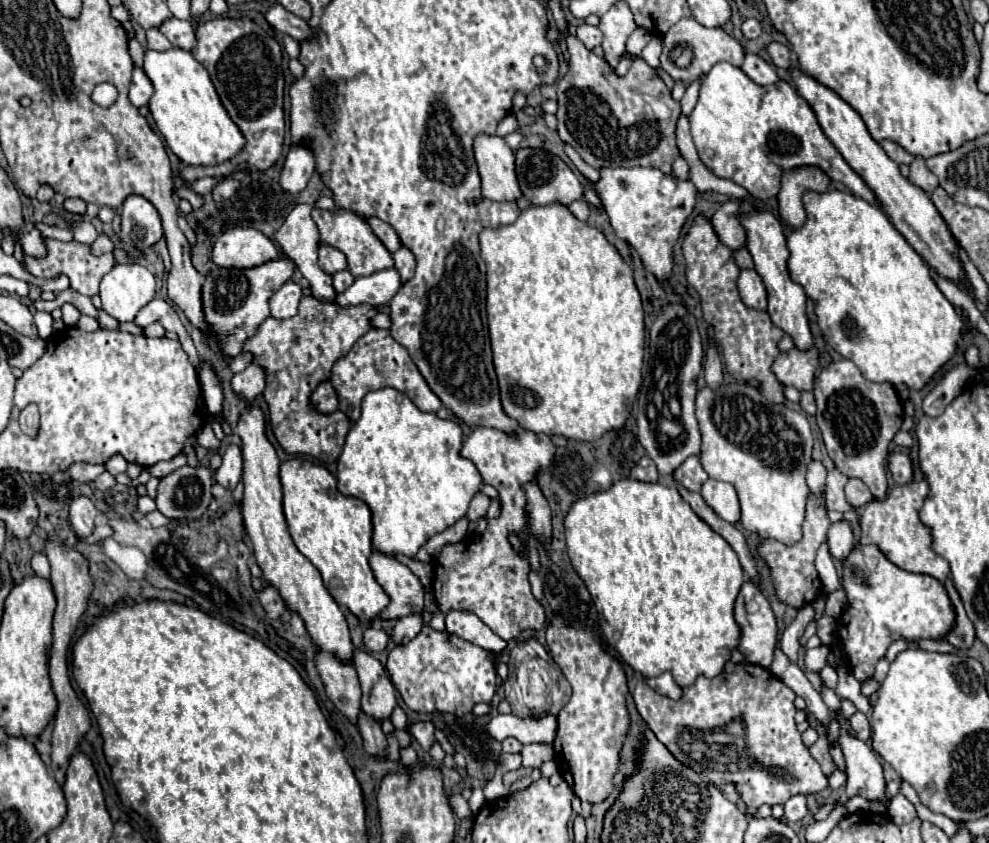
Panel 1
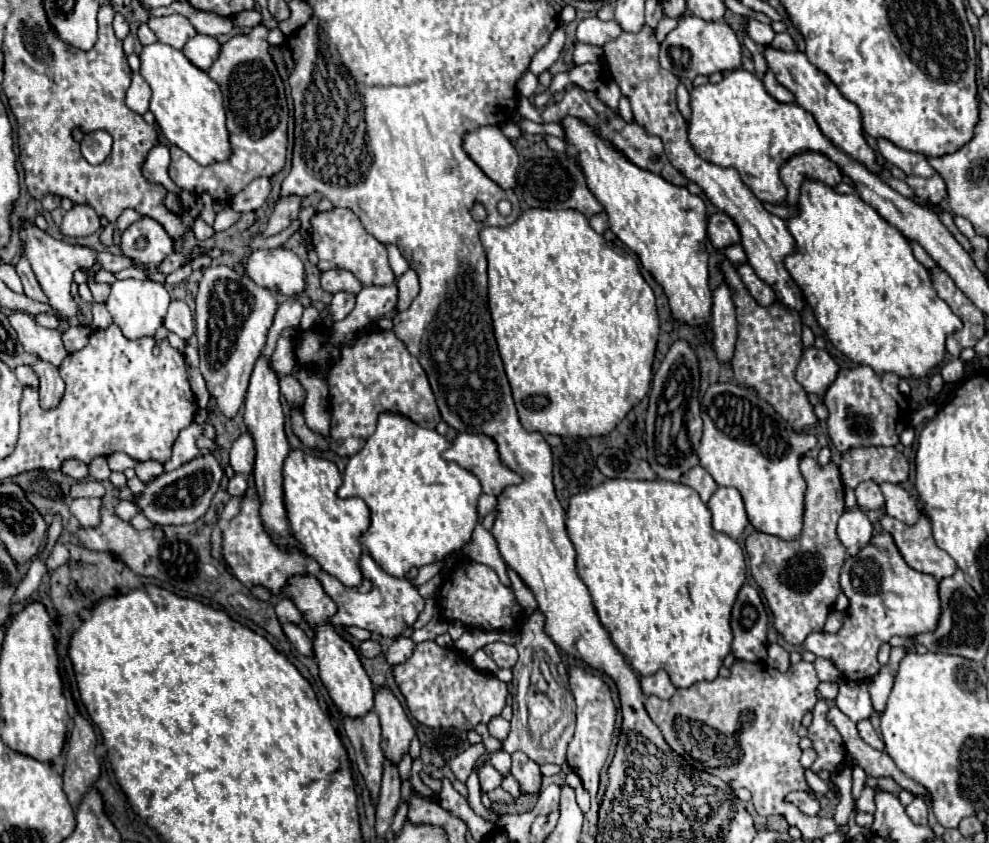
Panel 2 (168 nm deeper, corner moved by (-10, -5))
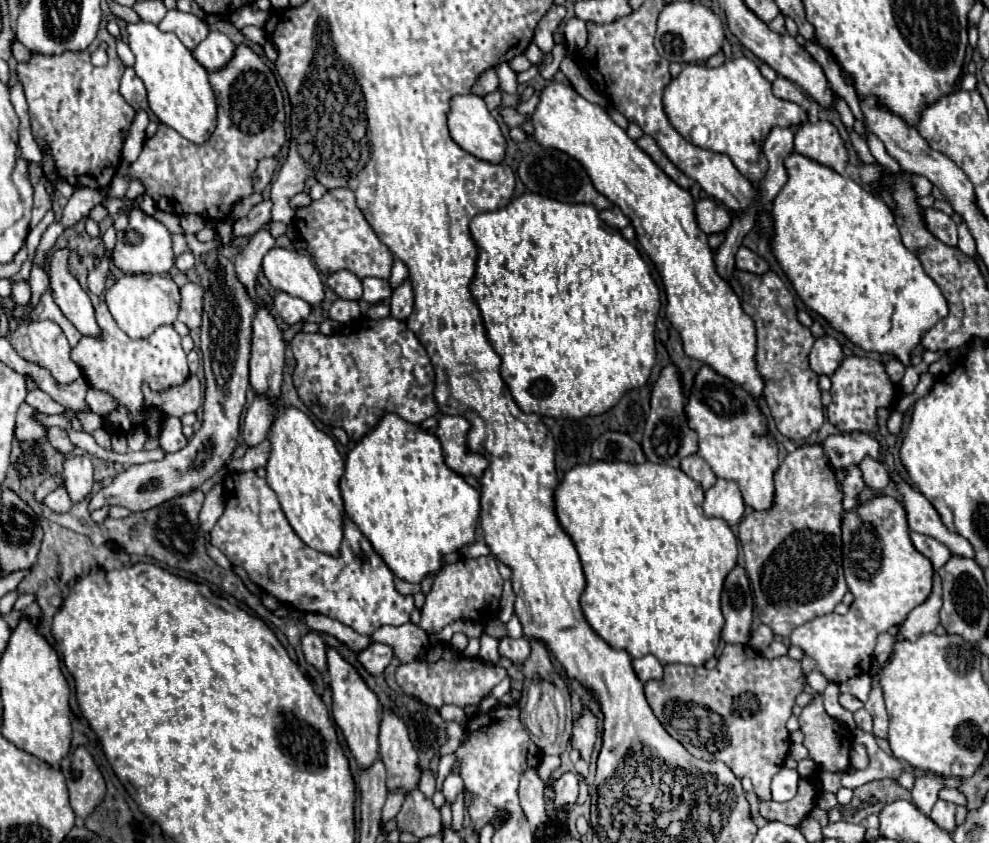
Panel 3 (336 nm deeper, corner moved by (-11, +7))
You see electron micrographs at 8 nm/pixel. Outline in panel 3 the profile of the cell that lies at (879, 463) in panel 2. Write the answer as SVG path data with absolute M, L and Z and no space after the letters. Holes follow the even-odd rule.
M863 432L827 436L823 442L823 452L827 454L831 466L835 468L859 464L867 454L881 460L881 446L877 444L877 440Z

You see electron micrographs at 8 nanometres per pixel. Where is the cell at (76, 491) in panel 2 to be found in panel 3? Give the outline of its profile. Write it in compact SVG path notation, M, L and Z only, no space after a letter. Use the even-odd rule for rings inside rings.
M51 476L51 478L43 480L43 482L41 482L41 486L33 492L33 498L35 498L37 502L41 502L41 500L43 500L51 490L55 490L59 484L61 484L61 478L57 478L57 476Z

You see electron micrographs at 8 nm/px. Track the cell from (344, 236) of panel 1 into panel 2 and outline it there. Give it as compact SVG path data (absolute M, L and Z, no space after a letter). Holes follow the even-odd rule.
M334 208L330 212L318 212L312 220L314 228L314 250L320 258L318 268L330 270L330 268L346 268L350 270L364 286L370 284L394 284L396 276L388 264L388 252L382 242L378 242L374 236L370 236L358 216L348 208Z

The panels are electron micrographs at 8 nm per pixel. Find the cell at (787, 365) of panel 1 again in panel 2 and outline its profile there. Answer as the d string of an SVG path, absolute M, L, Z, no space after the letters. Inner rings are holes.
M812 346L802 352L802 358L796 368L796 380L806 392L824 396L826 388L836 378L836 374L838 374L838 366L826 350Z

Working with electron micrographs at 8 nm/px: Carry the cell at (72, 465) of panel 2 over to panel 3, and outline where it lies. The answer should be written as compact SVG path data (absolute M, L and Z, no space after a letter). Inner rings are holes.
M47 428L47 438L53 448L57 448L61 454L69 454L73 450L73 444L67 436L67 430L63 428Z

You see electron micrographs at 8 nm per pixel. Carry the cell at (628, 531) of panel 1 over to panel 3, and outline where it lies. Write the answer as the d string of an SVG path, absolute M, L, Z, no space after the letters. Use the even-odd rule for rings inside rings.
M591 462L591 464L579 464L565 472L563 480L555 488L555 514L561 524L561 528L567 532L567 536L573 540L579 560L583 564L583 574L585 574L585 590L581 594L581 608L585 614L587 624L597 632L599 638L603 638L611 648L625 650L633 658L641 658L647 654L657 654L661 658L661 664L691 664L691 666L703 666L709 658L713 658L715 648L721 640L721 630L723 630L723 614L719 608L719 598L723 590L725 576L731 572L731 568L737 564L737 538L733 536L731 528L727 526L725 520L721 518L707 518L703 514L703 488L691 480L681 468L671 468L665 464L653 464L653 462L643 462L643 464L629 464L629 462Z

